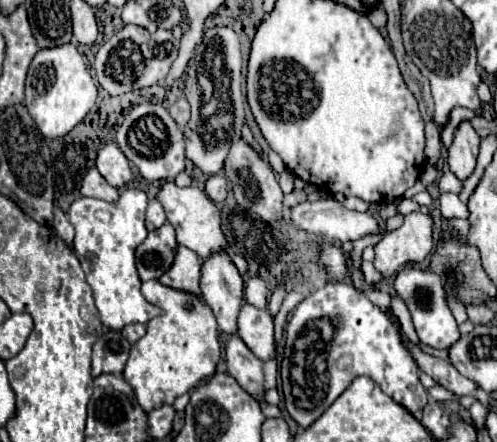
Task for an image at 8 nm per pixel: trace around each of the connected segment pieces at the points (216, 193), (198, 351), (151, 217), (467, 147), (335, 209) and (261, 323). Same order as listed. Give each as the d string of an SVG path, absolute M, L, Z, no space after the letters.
M210 176L206 182L206 194L214 202L224 202L224 198L228 196L228 180L224 176Z
M158 280L144 282L142 294L148 302L160 306L164 316L150 320L146 324L146 336L132 344L122 376L132 386L142 410L152 412L162 404L172 404L178 396L196 388L198 382L208 380L216 372L216 364L220 360L220 344L216 318L202 298L176 292L174 288L162 286Z
M154 198L154 200L150 200L150 204L148 204L146 228L148 228L148 230L156 230L156 228L160 228L162 224L166 224L166 212L164 212L162 204Z
M462 122L456 130L454 142L448 148L448 168L458 180L466 180L474 168L476 168L476 158L478 158L478 146L480 146L480 136L474 132L470 122Z
M334 198L316 200L316 202L302 202L302 204L294 206L294 208L290 208L288 218L300 230L320 234L320 236L328 236L330 240L338 240L338 242L356 242L356 240L360 240L364 236L380 232L378 220L370 212L362 214L362 212L356 212L356 210L348 210Z
M244 304L238 316L238 336L262 362L276 358L274 320L266 310Z

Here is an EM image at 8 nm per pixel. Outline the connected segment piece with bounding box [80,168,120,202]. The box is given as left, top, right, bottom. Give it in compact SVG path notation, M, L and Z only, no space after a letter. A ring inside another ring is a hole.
M92 168L84 180L82 180L82 188L80 188L82 196L92 196L92 198L100 198L104 202L116 202L120 198L120 192L116 188L112 188L104 176L100 176L100 172L96 168Z

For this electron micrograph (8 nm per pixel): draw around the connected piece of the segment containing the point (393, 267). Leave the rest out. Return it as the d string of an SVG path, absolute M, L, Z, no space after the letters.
M406 216L398 230L386 232L380 242L374 244L374 266L382 276L394 276L406 264L422 262L432 246L432 218Z

